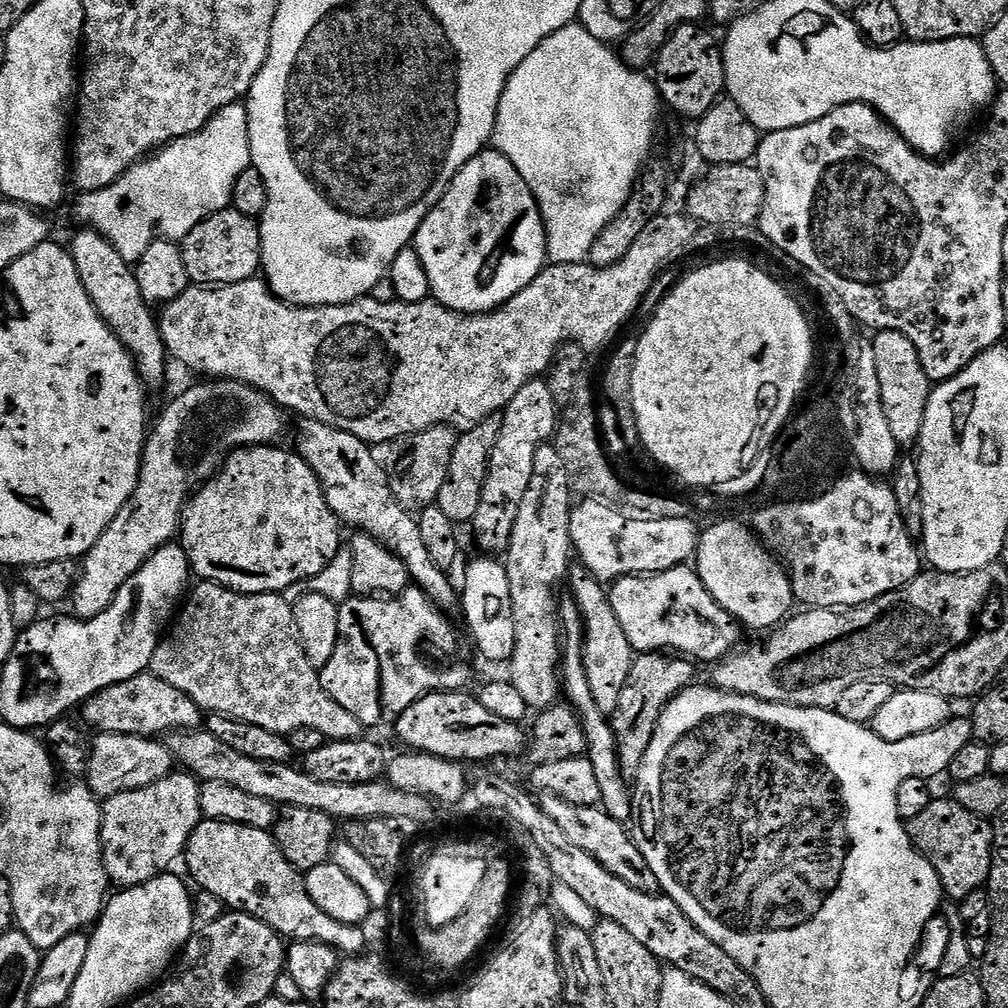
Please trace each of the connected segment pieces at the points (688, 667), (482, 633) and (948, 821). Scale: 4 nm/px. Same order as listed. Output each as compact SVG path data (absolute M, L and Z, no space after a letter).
M641 652L633 659L626 686L622 686L622 694L618 694L618 706L610 714L621 776L635 778L638 775L642 758L646 758L646 750L650 750L650 742L654 738L662 710L666 710L668 703L683 688L693 687L695 667L697 665L691 659L664 652Z
M480 559L484 560L470 561L464 572L462 613L477 650L488 660L507 662L514 654L514 610L510 602L510 578L506 578L506 570L499 559Z
M936 798L918 818L907 821L906 827L913 846L934 866L943 895L949 901L965 900L987 885L992 869L993 829L987 819L970 814L970 810L958 806L956 800Z

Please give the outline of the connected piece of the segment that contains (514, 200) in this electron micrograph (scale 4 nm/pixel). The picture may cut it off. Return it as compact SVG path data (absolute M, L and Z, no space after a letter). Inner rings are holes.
M479 152L452 180L440 203L429 212L422 226L416 231L414 247L426 274L430 278L431 295L455 312L475 314L493 312L501 308L518 290L530 286L534 278L544 271L548 260L548 239L544 219L536 205L536 196L510 162L500 152Z

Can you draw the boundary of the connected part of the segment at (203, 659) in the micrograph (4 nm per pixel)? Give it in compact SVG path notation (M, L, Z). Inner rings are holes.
M200 582L197 585L197 588L195 585L191 589L190 595L183 601L178 612L178 619L171 625L170 631L161 639L160 645L154 650L154 658L150 669L152 675L162 678L162 682L170 682L170 686L175 686L177 690L182 690L205 713L229 716L235 720L250 722L254 726L262 726L262 730L289 734L303 727L310 727L324 734L328 742L333 740L359 740L365 735L366 729L363 724L358 722L358 718L354 718L354 714L350 714L350 710L342 710L342 706L338 706L338 702L334 702L334 698L330 698L330 694L326 694L326 690L321 686L318 669L310 666L310 658L306 658L306 650L302 650L302 638L298 634L298 622L294 622L292 605L284 601L283 595L274 592L263 592L262 594L232 592L228 588L223 588L220 584L209 584L207 582Z

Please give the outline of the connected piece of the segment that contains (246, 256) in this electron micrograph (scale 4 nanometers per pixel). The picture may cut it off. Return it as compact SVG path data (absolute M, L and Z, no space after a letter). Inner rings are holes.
M231 206L208 216L182 241L189 281L196 286L237 284L253 279L261 271L260 226L253 217Z

